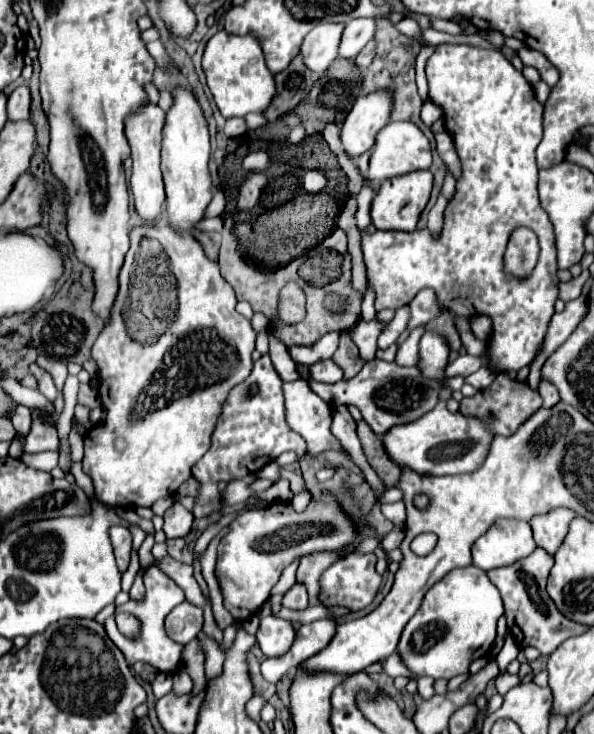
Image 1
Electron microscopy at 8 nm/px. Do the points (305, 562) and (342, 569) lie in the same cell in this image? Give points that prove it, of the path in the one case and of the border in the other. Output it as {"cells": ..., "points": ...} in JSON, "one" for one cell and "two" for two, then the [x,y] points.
{"cells":"two","points":[[321,604],[321,601],[318,599],[320,577],[332,563],[341,559],[342,555]]}

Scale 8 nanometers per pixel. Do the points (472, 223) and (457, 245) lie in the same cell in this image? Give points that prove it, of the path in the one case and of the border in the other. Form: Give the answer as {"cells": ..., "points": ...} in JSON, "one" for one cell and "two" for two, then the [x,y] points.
{"cells":"one","points":[[464,234]]}

